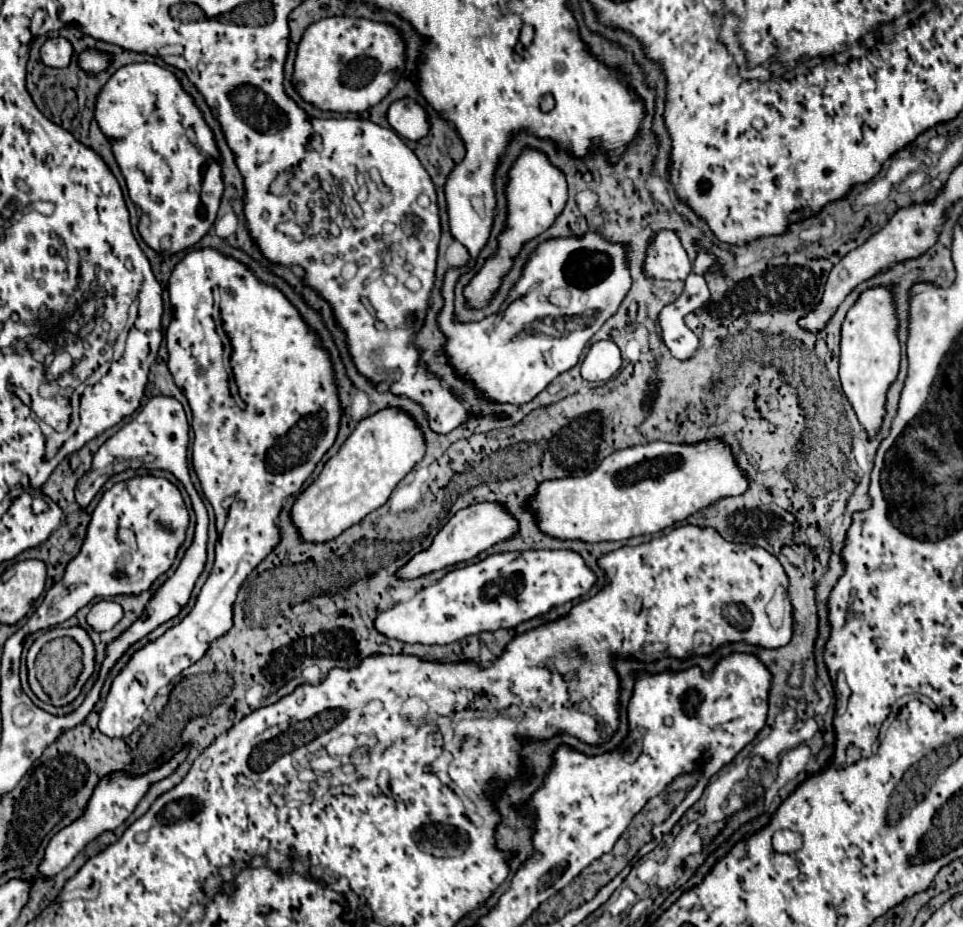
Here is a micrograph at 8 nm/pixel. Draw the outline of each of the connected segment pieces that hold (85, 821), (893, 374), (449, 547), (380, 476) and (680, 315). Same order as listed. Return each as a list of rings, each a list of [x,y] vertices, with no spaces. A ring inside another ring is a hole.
[[[188,749],[176,753],[176,755],[172,757],[172,761],[168,761],[168,763],[160,765],[156,771],[150,771],[148,775],[142,775],[142,777],[136,777],[136,779],[130,779],[130,777],[126,777],[126,775],[122,775],[122,773],[112,775],[110,781],[108,781],[108,779],[102,779],[102,781],[98,783],[98,787],[94,789],[94,795],[92,795],[92,799],[90,799],[90,803],[88,803],[88,809],[86,809],[84,817],[78,819],[78,821],[74,821],[72,825],[64,827],[64,829],[62,829],[58,835],[54,835],[54,839],[48,843],[48,849],[46,849],[46,855],[44,855],[44,863],[42,863],[40,869],[38,869],[40,875],[52,877],[52,875],[60,873],[60,871],[86,847],[86,843],[90,843],[92,839],[96,839],[100,833],[104,833],[104,831],[108,831],[108,829],[116,829],[118,825],[122,825],[122,823],[130,817],[130,813],[132,813],[134,807],[138,805],[138,801],[144,797],[144,793],[148,791],[148,789],[146,789],[146,783],[154,783],[154,781],[160,781],[160,779],[164,779],[164,777],[168,777],[168,775],[176,769],[176,765],[184,761],[186,753],[188,753]],[[126,783],[136,783],[136,785],[134,785],[134,787],[128,787]],[[124,787],[126,787],[126,789],[124,789]]]
[[[870,287],[860,293],[844,317],[840,333],[840,381],[868,439],[874,439],[886,417],[886,395],[898,377],[900,341],[892,287]]]
[[[476,503],[470,505],[466,509],[460,509],[446,525],[444,529],[434,537],[430,549],[418,553],[410,563],[406,563],[398,575],[402,579],[414,579],[432,571],[440,571],[444,567],[452,567],[456,563],[464,563],[464,561],[472,561],[474,557],[478,557],[482,551],[490,549],[492,545],[506,541],[510,537],[514,537],[520,531],[520,523],[518,519],[504,509],[504,505],[492,505],[492,503]]]
[[[386,407],[386,409],[376,411],[374,415],[364,417],[356,425],[352,435],[346,439],[342,449],[324,465],[318,479],[310,487],[306,487],[304,493],[300,495],[300,499],[294,503],[292,521],[300,529],[302,539],[312,541],[312,543],[328,541],[328,539],[338,537],[348,527],[360,523],[368,513],[376,511],[378,507],[382,507],[388,501],[394,487],[416,467],[418,461],[422,461],[424,453],[426,453],[424,433],[422,433],[420,425],[416,423],[416,419],[410,413],[406,413],[404,409]]]
[[[676,303],[664,307],[660,313],[662,339],[670,349],[670,353],[680,361],[694,357],[700,345],[698,335],[684,325],[684,315],[686,315],[686,307],[684,309],[676,307]]]

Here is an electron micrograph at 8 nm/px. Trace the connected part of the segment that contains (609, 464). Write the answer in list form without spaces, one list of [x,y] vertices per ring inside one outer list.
[[[702,439],[694,443],[654,441],[614,451],[584,477],[566,477],[540,483],[538,495],[530,499],[530,509],[536,513],[540,529],[550,537],[582,539],[590,543],[624,541],[638,535],[654,535],[666,527],[682,523],[690,515],[706,509],[708,505],[714,505],[724,497],[744,495],[748,487],[750,481],[740,469],[738,457],[722,439]]]

